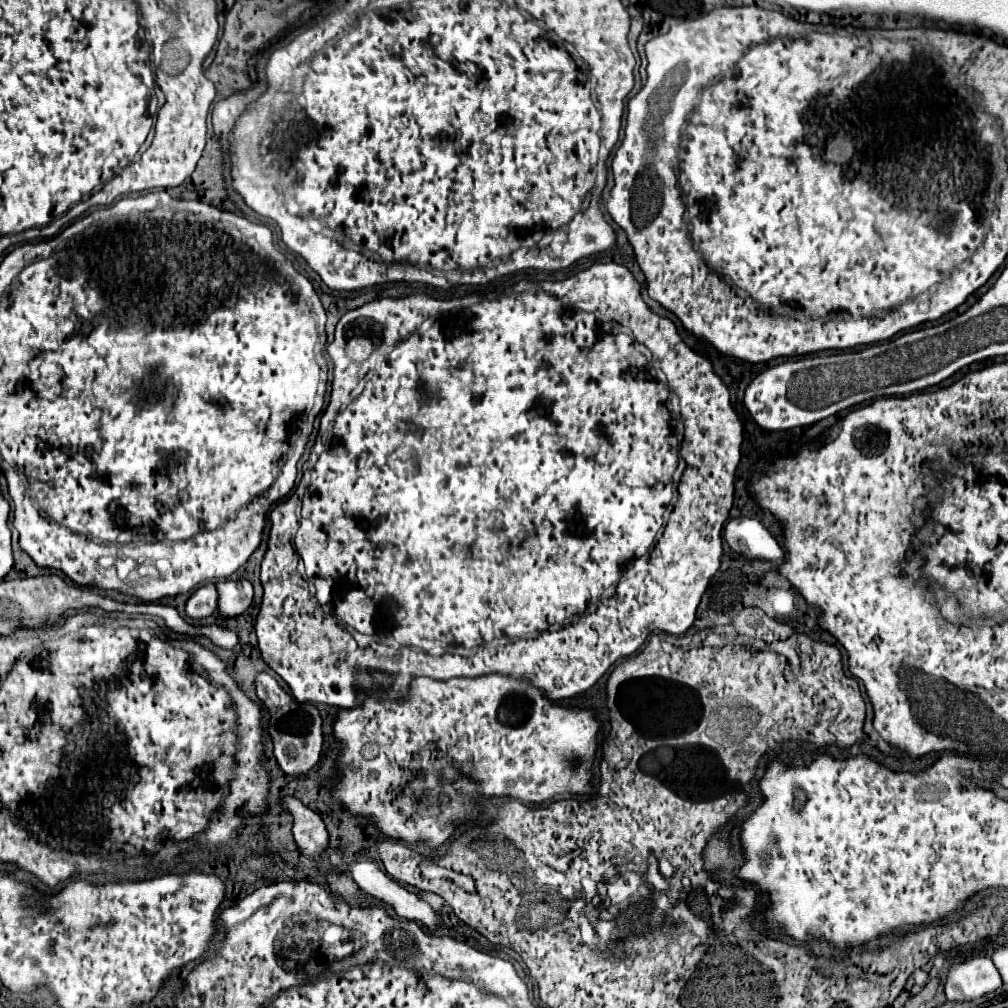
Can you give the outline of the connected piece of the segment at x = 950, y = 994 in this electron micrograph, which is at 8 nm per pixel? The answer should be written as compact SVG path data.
M977 955L955 963L945 977L945 995L951 1001L969 1001L1001 987L1001 975L989 957Z

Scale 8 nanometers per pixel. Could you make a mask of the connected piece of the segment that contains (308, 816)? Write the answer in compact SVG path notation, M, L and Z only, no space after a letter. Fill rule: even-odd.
M285 797L283 799L285 807L289 809L289 813L295 817L295 825L293 825L293 835L295 835L295 843L297 847L313 859L321 857L321 851L327 847L329 843L329 833L325 829L325 823L321 821L321 817L307 809L299 799L295 797Z

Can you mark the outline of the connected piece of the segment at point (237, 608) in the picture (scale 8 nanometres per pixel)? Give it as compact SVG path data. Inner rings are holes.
M247 579L217 581L219 591L219 613L221 617L237 617L241 615L253 601L253 585Z

